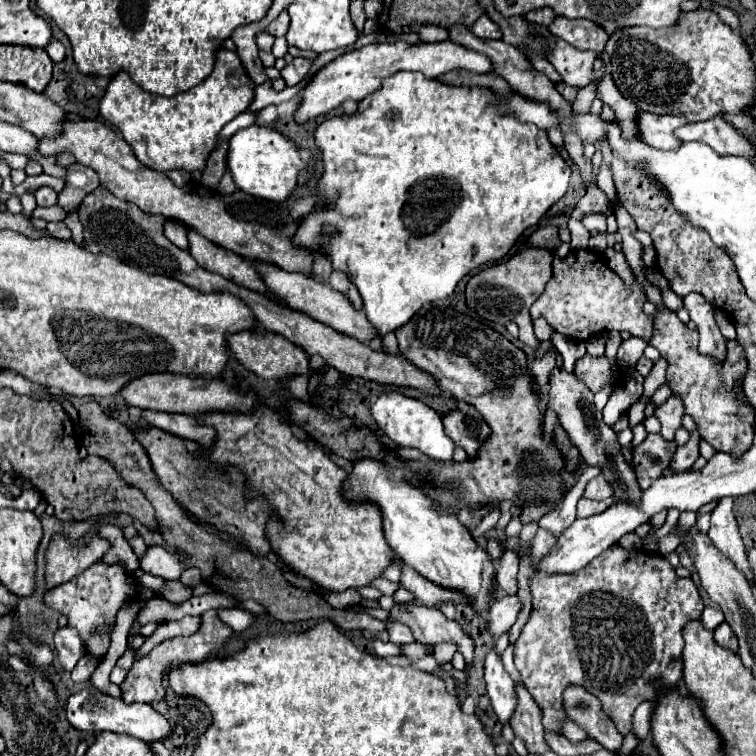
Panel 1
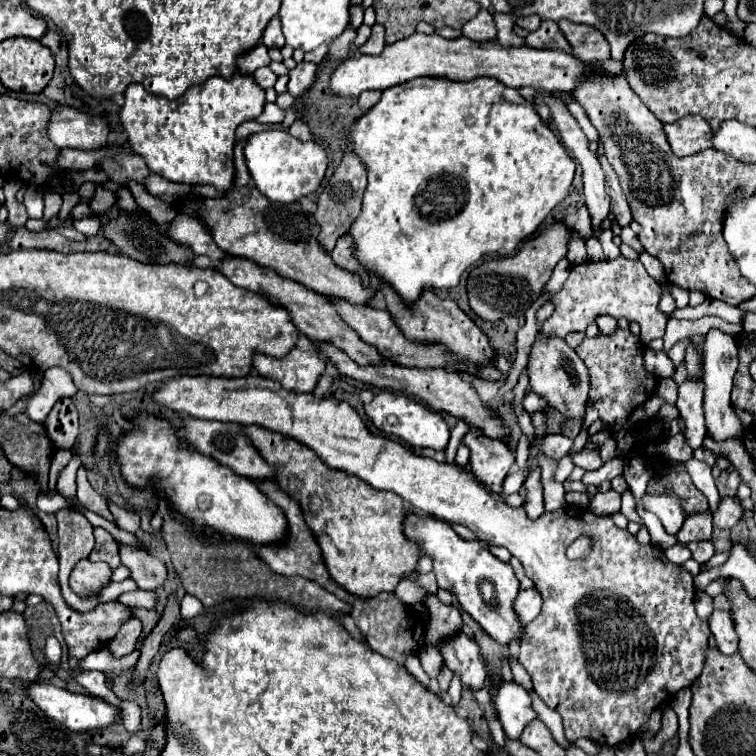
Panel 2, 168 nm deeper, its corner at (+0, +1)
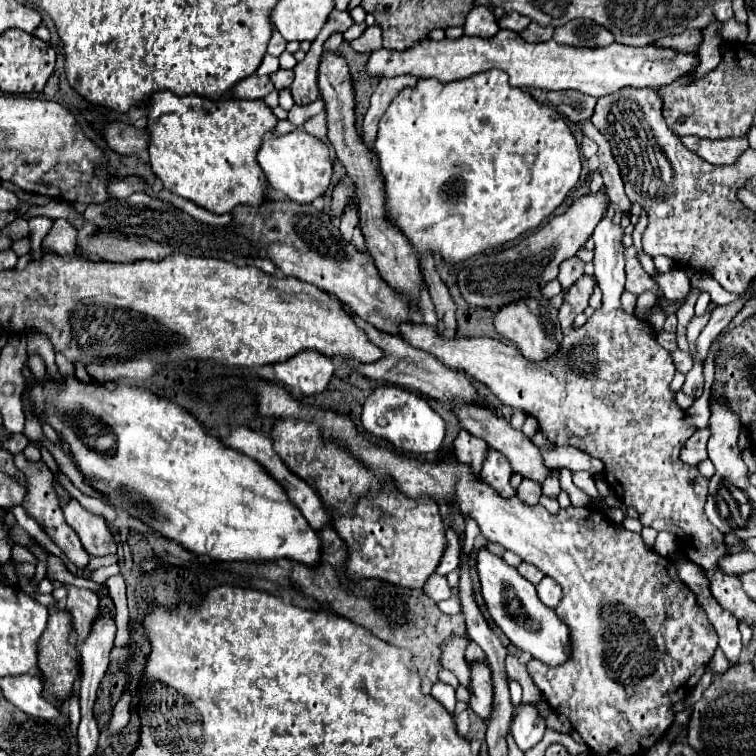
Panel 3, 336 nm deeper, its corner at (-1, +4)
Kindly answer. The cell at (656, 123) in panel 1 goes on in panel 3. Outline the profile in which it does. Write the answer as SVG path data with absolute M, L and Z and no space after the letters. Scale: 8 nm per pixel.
M681 136L685 148L699 154L711 164L735 164L737 158L749 148L747 138L725 138L725 140L701 140L697 136Z

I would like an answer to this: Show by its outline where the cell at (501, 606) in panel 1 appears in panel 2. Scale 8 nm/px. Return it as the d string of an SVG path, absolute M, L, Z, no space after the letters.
M530 587L530 589L524 589L518 593L518 597L514 599L514 613L518 615L520 623L530 623L532 619L538 617L540 613L540 607L542 607L542 599L540 599L540 593Z

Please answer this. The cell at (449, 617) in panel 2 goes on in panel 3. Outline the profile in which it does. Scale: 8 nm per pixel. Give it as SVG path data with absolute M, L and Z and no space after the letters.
M451 638L443 646L441 664L443 664L443 668L451 670L465 688L469 688L469 684L471 684L471 668L465 662L465 654L463 654L465 646L467 646L467 642L463 638Z

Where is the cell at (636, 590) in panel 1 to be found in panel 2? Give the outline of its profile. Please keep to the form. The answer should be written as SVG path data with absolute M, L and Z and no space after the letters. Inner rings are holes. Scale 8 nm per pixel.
M180 375L180 377L174 377L166 383L162 383L158 389L154 389L152 393L152 399L166 407L166 409L172 409L176 411L178 415L182 417L198 417L198 419L216 419L216 421L230 421L230 423L238 423L238 425L260 425L260 427L266 427L266 429L272 429L272 431L278 431L278 433L284 433L300 443L304 443L306 447L310 447L328 467L332 469L342 469L350 475L356 475L360 479L364 479L366 483L370 483L374 489L380 489L380 491L394 491L396 495L400 495L408 505L412 505L412 509L416 513L428 513L428 515L436 515L448 523L462 523L466 527L470 527L476 537L488 545L502 545L506 547L514 557L520 559L526 575L534 581L534 587L540 591L542 595L542 611L540 615L524 625L524 633L522 633L522 639L520 639L520 655L518 655L518 661L520 665L528 671L530 679L532 679L532 685L534 685L534 691L540 695L540 699L554 711L560 713L562 721L564 721L564 735L570 743L586 737L598 745L606 745L606 747L616 747L620 741L624 739L632 739L636 737L640 731L640 727L644 727L644 723L648 721L650 713L660 705L660 703L668 703L672 701L672 697L684 689L684 687L690 687L694 683L694 679L700 675L702 671L702 661L704 661L704 651L708 647L708 637L710 637L710 629L708 629L708 623L700 621L696 611L694 611L694 577L692 573L688 573L684 567L680 565L674 565L666 559L664 555L664 549L656 547L656 545L640 545L636 541L634 535L630 535L626 529L618 529L612 521L612 517L598 517L594 515L592 511L584 511L580 507L560 507L552 513L544 513L542 517L538 517L536 521L530 521L526 517L526 511L524 507L508 507L506 503L496 503L486 491L484 487L476 481L476 477L468 471L462 471L460 467L456 465L450 465L450 463L438 463L434 459L428 459L428 457L422 457L422 455L416 455L412 453L408 447L404 447L402 443L398 441L392 441L388 437L380 437L380 435L374 435L368 431L368 427L364 425L364 421L360 419L360 415L356 413L354 407L350 407L346 401L338 401L338 399L318 399L314 397L312 393L296 393L296 391L288 391L284 389L280 383L272 381L272 379L266 379L266 377L252 377L252 375L246 375L246 377L236 377L236 379L226 379L226 377L190 377L190 375ZM578 535L592 535L592 539L596 539L596 547L592 549L592 555L588 555L588 559L582 559L582 561L568 561L564 551L566 547L572 543L572 539L576 539Z

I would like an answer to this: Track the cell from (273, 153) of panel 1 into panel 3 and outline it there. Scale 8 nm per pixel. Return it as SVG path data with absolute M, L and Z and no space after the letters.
M295 130L285 136L265 138L257 154L257 162L267 176L267 182L281 190L289 200L297 204L311 204L315 198L323 196L331 184L333 166L329 162L329 148L319 138L307 134L305 130Z

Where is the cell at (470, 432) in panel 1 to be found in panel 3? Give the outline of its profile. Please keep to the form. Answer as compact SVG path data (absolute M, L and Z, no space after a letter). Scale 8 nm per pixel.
M489 450L487 454L487 460L483 464L483 472L481 472L481 480L485 480L485 484L489 484L497 494L501 494L503 498L513 498L515 496L515 490L511 488L509 484L509 478L511 478L511 468L505 460L505 456L501 456L499 452L493 452Z

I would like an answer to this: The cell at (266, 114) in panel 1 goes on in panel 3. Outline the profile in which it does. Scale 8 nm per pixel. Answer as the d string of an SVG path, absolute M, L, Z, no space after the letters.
M317 100L317 102L309 104L309 106L293 106L293 108L289 110L289 122L293 122L295 126L301 128L307 118L311 118L311 116L315 116L315 114L319 114L319 112L323 112L323 110L325 110L323 100Z

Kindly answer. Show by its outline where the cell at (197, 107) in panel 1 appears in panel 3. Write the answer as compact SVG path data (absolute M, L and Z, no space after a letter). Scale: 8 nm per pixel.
M157 92L151 96L147 110L147 130L151 134L151 168L169 192L179 194L181 198L187 198L213 214L227 214L239 204L261 206L261 202L267 200L267 180L255 156L263 136L277 126L277 118L263 104L263 100L209 100L195 94L177 96L173 92Z

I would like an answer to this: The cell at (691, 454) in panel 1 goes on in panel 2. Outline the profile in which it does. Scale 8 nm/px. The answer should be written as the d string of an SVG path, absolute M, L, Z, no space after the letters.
M684 381L684 385L678 389L678 401L676 401L680 417L686 423L684 437L686 443L692 447L692 451L702 447L702 439L706 435L704 411L702 411L702 389L704 389L702 381L700 383Z

